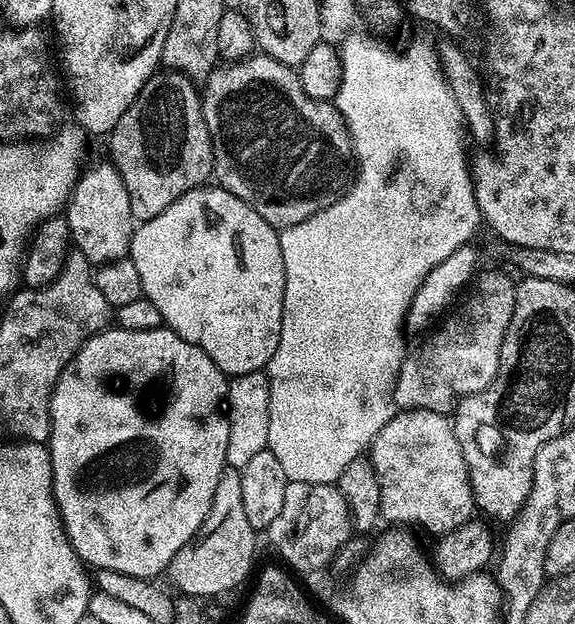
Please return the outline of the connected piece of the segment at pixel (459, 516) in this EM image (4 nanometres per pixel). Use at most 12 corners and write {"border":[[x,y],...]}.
{"border":[[396,411],[369,459],[388,525],[442,534],[476,511],[446,415]]}

